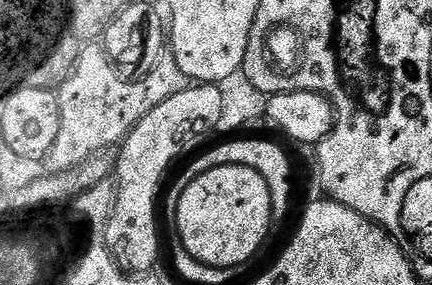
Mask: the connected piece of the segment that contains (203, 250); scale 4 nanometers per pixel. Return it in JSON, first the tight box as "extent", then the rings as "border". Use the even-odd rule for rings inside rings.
{"extent":[175,163,276,269],"border":[[[231,163],[208,169],[208,173],[195,175],[189,181],[182,196],[176,199],[175,209],[176,232],[184,249],[197,263],[209,267],[235,269],[244,266],[265,245],[270,235],[270,218],[276,215],[272,193],[268,193],[268,181],[264,181],[261,171]]]}

